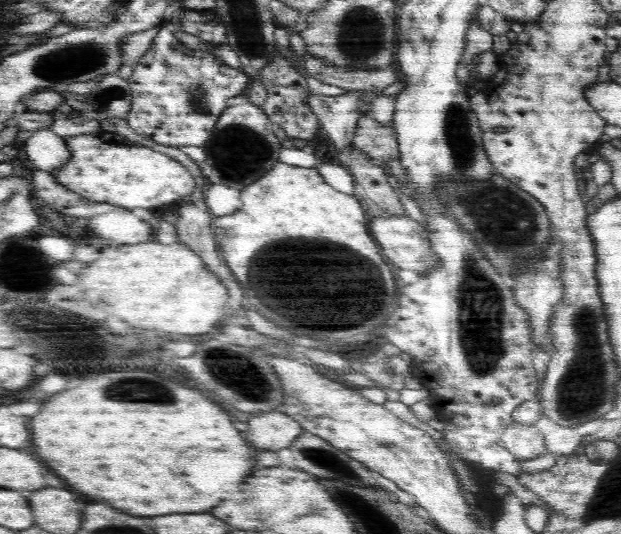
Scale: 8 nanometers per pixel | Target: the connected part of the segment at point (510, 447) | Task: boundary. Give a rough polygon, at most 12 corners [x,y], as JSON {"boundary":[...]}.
{"boundary":[[512,422],[502,444],[517,459],[547,452],[535,425]]}

